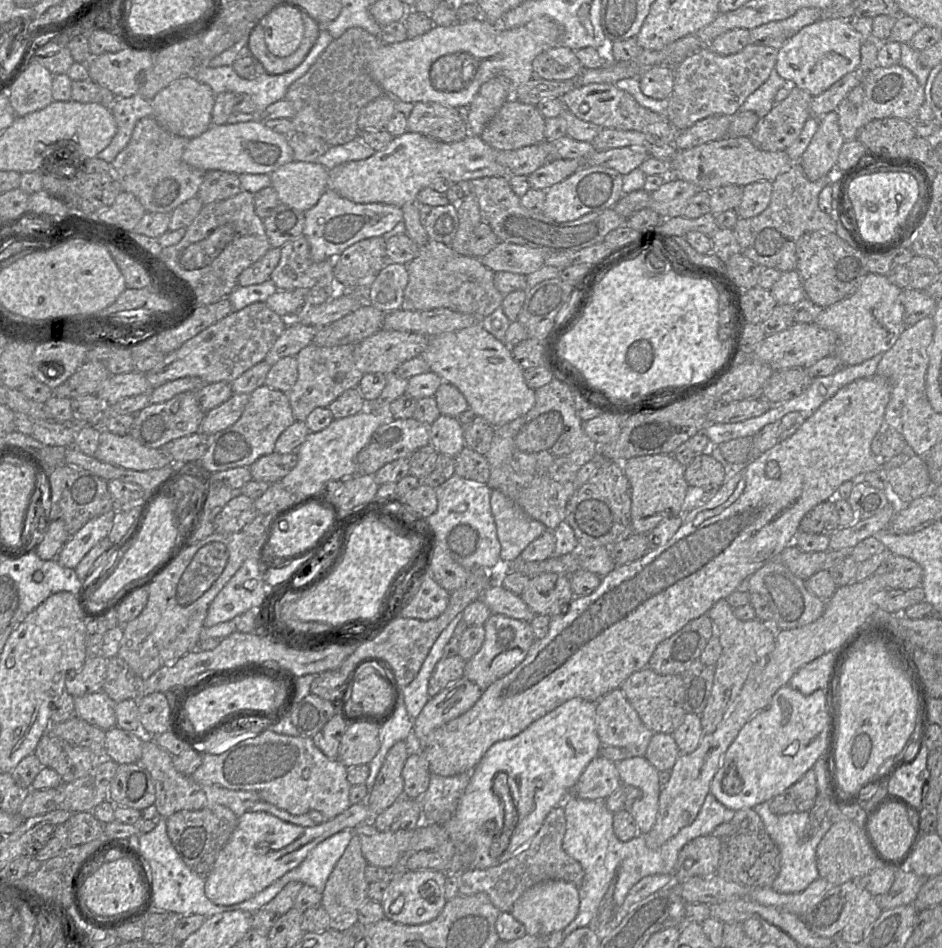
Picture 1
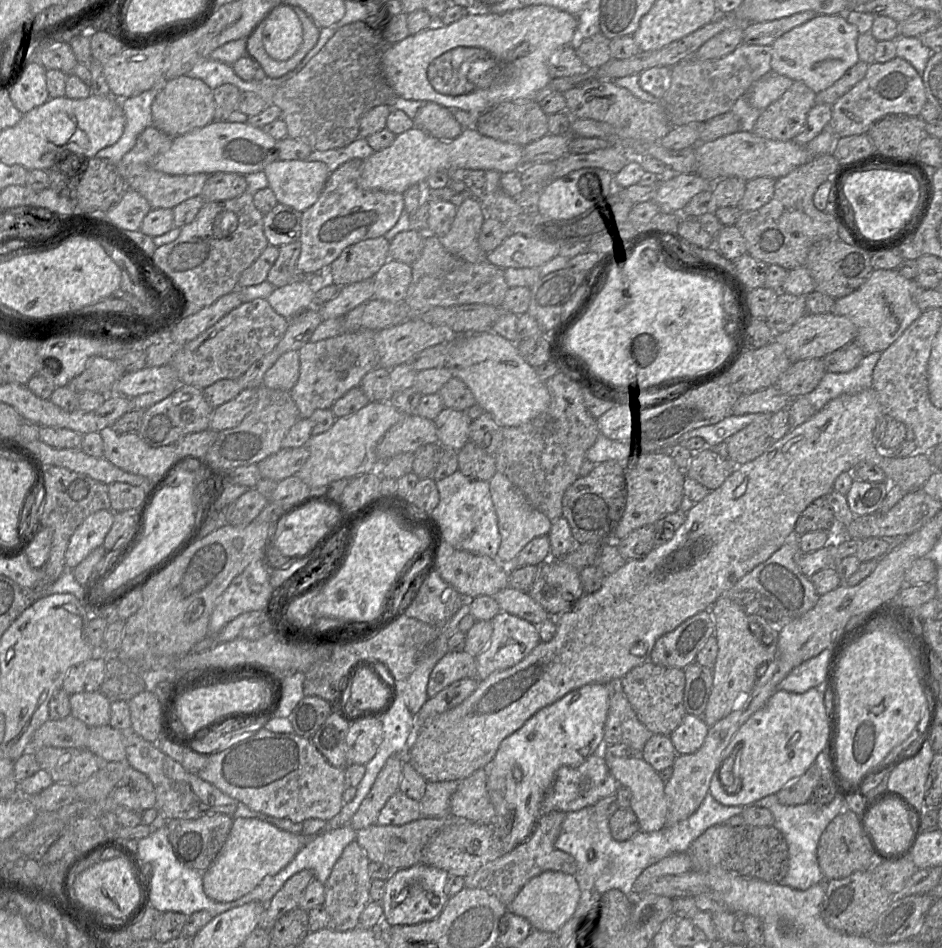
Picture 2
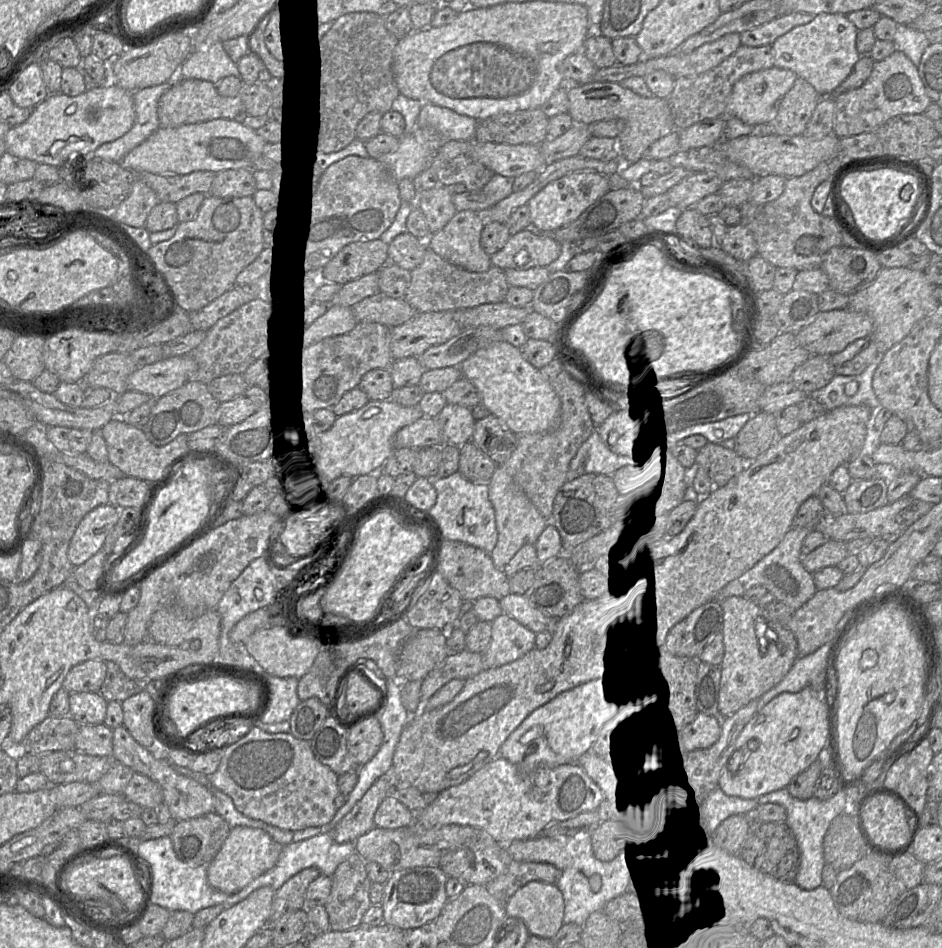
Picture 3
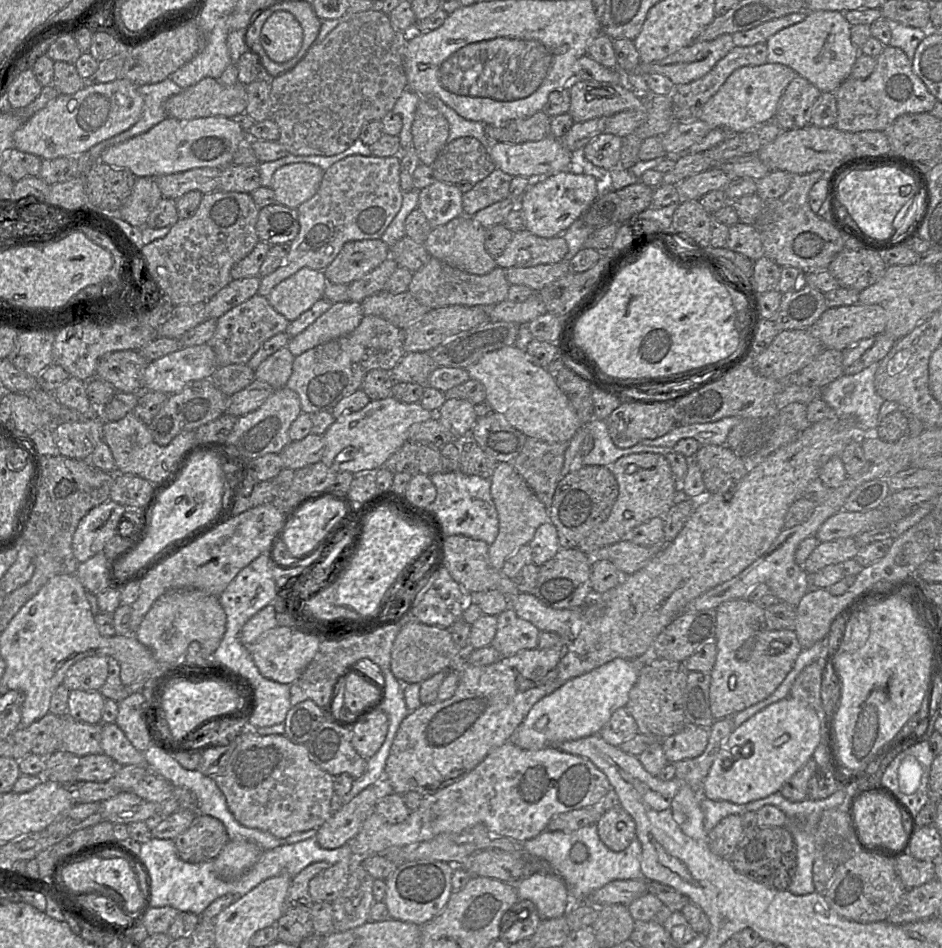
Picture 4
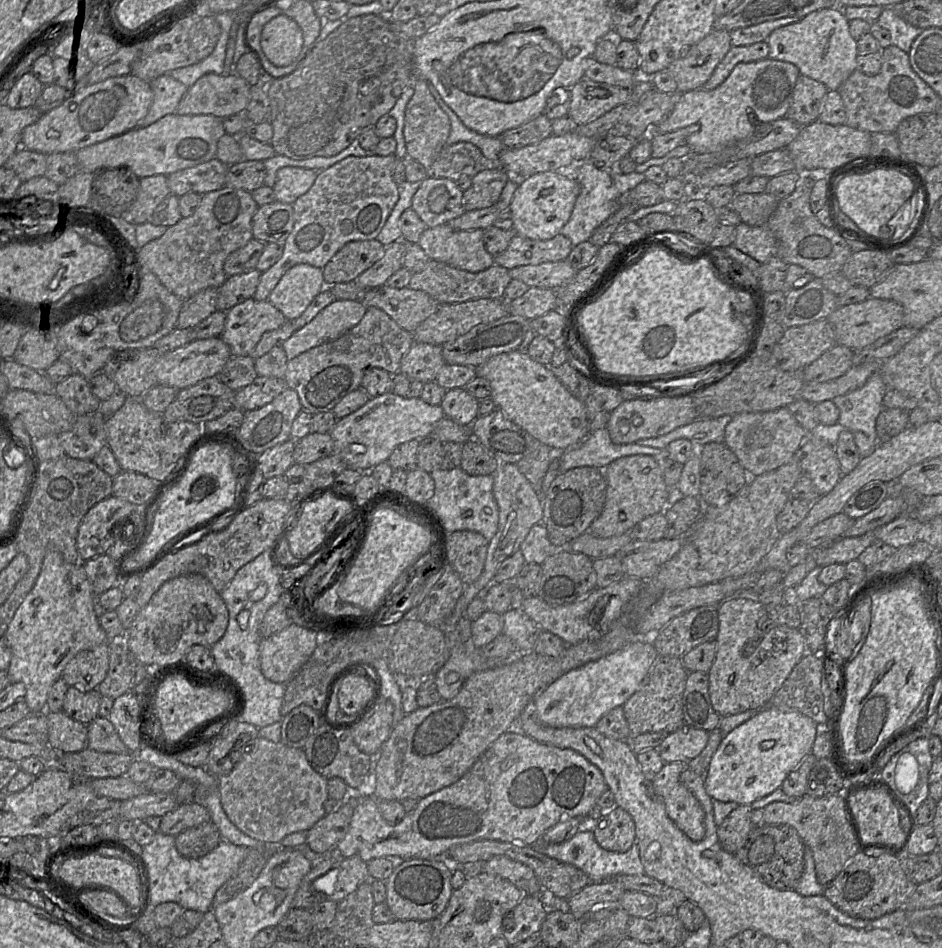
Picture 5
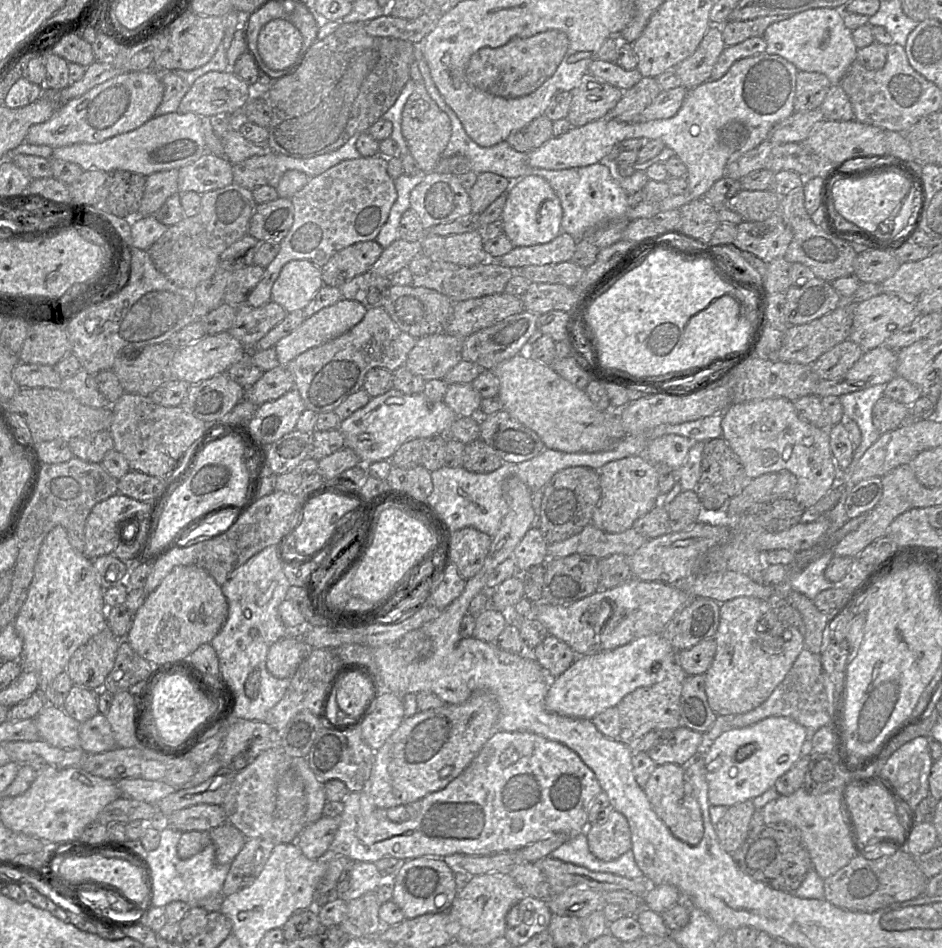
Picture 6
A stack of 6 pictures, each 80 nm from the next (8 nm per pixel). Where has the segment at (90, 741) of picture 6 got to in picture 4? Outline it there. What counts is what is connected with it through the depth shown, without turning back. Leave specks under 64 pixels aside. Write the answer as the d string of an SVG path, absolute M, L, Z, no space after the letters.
M102 724L102 753L121 765L145 765L144 752L137 750L115 724Z

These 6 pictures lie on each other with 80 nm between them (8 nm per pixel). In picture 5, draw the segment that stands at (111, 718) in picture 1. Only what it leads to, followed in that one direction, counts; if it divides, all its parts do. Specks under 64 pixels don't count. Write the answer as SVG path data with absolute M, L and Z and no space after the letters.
M69 687L62 712L73 720L88 725L99 716L101 698L97 689L85 691L78 687Z

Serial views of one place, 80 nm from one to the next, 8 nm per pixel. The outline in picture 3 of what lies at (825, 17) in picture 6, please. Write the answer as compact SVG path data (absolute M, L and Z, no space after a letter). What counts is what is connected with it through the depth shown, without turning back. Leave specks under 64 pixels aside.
M817 14L810 22L794 27L773 42L773 67L791 70L811 84L820 96L832 96L862 56L856 49L857 32L846 15Z

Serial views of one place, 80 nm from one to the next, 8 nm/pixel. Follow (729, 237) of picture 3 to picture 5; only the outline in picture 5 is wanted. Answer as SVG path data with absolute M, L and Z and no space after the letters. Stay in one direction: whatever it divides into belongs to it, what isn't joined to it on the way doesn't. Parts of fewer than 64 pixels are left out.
M740 222L735 226L733 247L764 263L777 254L777 241L766 225L750 226Z

